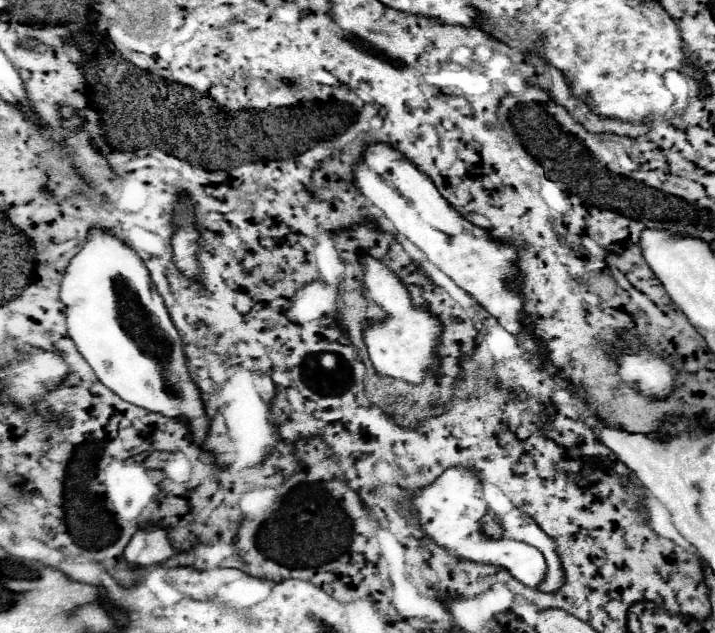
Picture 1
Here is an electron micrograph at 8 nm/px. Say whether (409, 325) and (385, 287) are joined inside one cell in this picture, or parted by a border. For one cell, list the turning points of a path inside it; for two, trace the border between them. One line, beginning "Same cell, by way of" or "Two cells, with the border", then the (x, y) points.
Same cell, by way of (397, 306)

